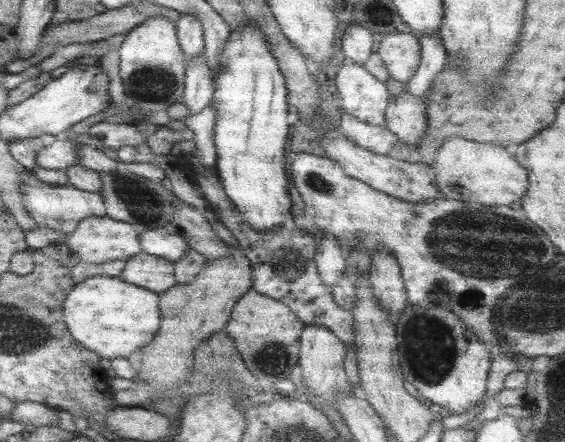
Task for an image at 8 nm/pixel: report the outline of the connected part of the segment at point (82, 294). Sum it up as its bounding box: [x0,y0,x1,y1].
[62,276,160,380]

